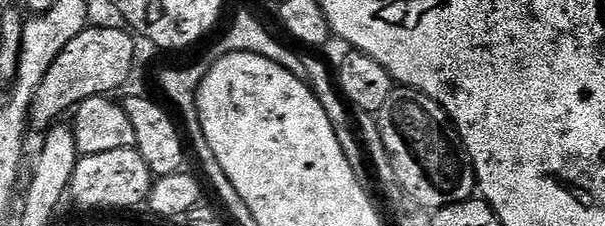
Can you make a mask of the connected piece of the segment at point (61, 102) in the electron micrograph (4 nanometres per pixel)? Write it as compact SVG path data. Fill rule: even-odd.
M86 26L75 41L55 57L51 69L47 69L47 77L39 85L29 110L32 130L38 133L54 126L64 111L72 112L84 99L95 99L110 96L118 92L134 74L136 49L134 36L128 30L120 31L117 27Z

